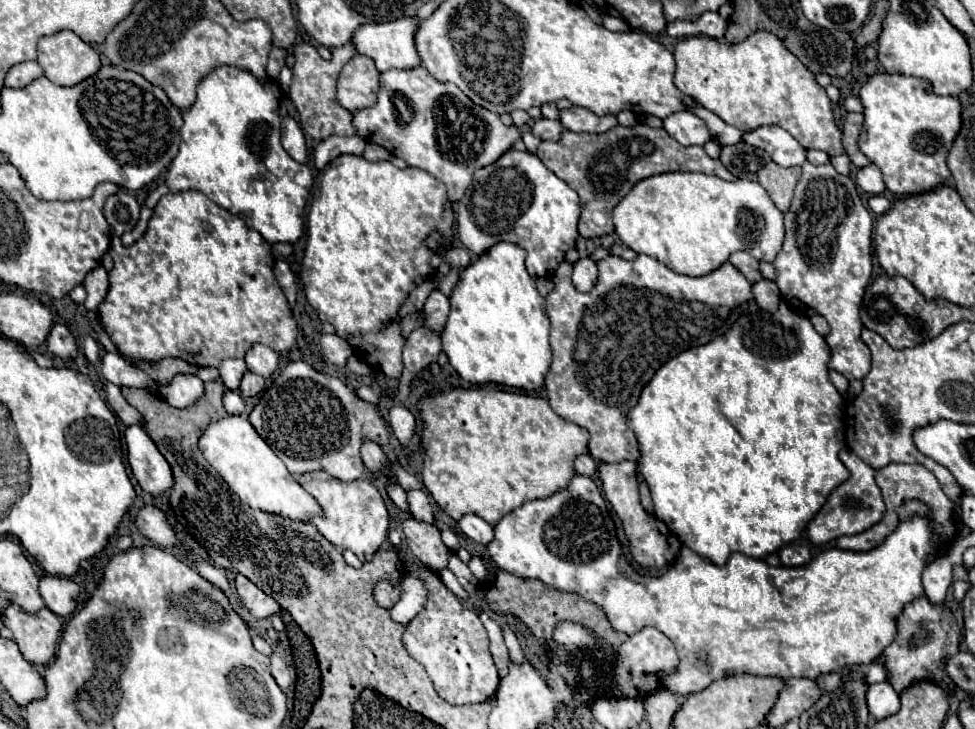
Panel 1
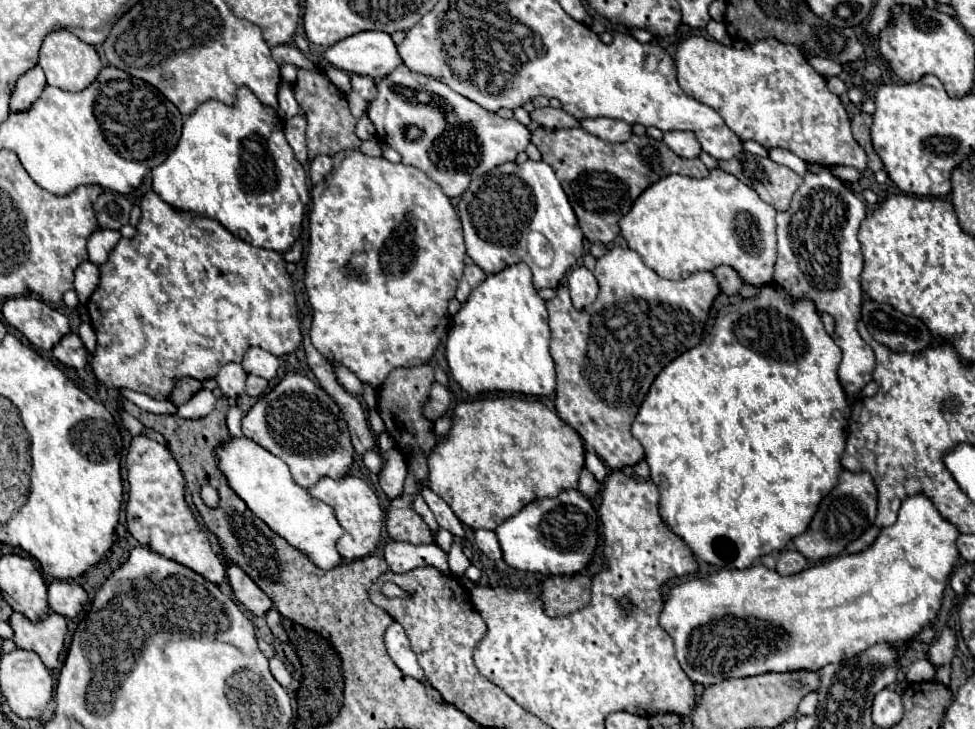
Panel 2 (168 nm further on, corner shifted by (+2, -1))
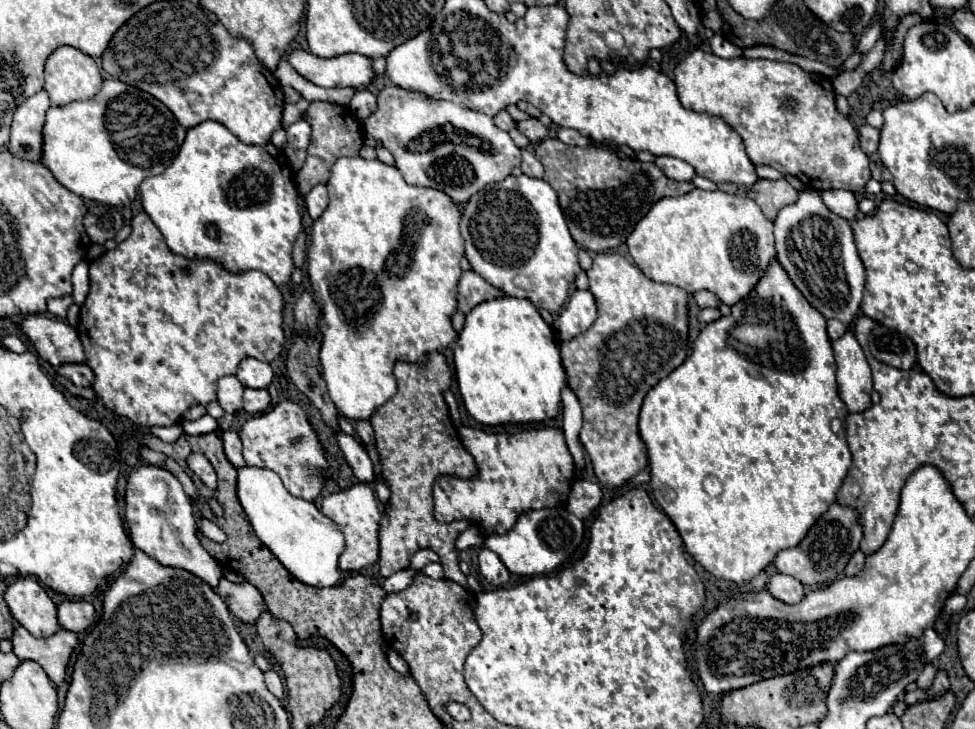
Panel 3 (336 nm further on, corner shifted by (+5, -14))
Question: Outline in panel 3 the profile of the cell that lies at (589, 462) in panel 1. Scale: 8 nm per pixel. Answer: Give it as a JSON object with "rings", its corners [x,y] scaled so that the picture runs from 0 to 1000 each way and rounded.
{"rings":[[[591,658],[587,664],[587,672],[585,672],[585,680],[583,680],[583,691],[581,697],[593,708],[593,711],[603,711],[615,691],[617,686],[617,672],[613,664],[605,661],[605,658]]]}

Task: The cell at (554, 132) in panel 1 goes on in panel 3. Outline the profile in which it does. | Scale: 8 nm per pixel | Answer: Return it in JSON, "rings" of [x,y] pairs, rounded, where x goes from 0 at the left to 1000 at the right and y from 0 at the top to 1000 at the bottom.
{"rings":[[[404,115],[396,118],[388,129],[388,148],[382,159],[371,165],[371,176],[375,184],[384,187],[394,203],[402,209],[406,219],[406,230],[412,236],[418,252],[451,261],[459,266],[466,280],[478,280],[498,252],[517,247],[527,228],[533,228],[533,203],[529,203],[521,181],[509,176],[503,159],[476,148],[466,140],[445,137],[435,132],[433,126],[414,123]]]}

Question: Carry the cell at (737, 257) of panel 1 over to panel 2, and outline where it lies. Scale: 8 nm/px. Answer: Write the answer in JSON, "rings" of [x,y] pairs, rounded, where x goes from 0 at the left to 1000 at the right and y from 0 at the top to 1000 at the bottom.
{"rings":[[[744,364],[735,366],[731,372],[731,377],[733,377],[735,388],[737,388],[739,402],[744,402],[744,405],[756,405],[756,399],[762,394],[762,385],[760,385],[758,374],[752,372],[750,366],[744,366]]]}

